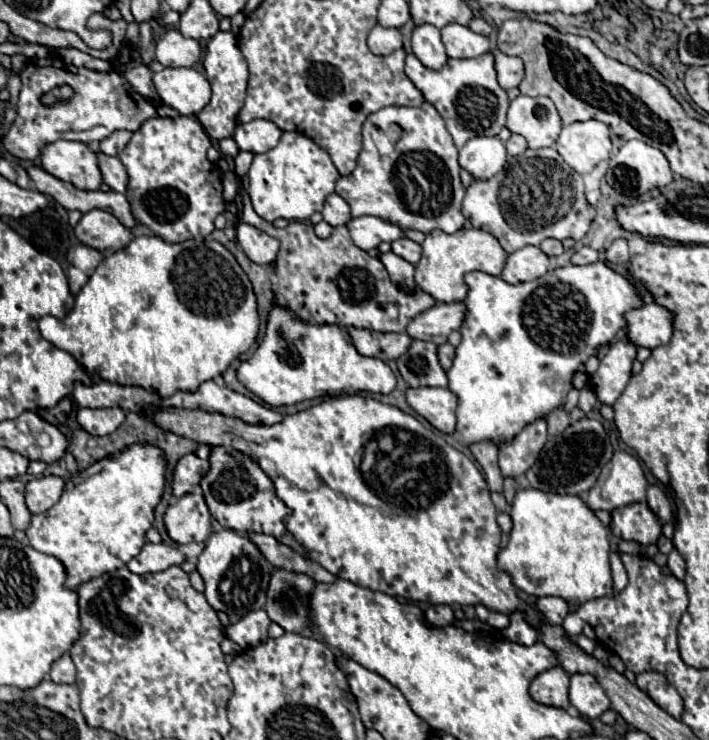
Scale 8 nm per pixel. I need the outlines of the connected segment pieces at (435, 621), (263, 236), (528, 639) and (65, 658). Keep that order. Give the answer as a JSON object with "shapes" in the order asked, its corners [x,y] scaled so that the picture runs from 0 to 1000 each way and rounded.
{"shapes":[[[[606,818],[598,831],[615,847],[629,847],[640,839],[640,828],[638,828],[635,818]]],[[[350,301],[336,304],[333,320],[353,353],[358,353],[364,358],[381,358],[389,353],[389,345],[395,339],[392,323],[381,320],[378,315],[370,315],[367,309],[361,309]]],[[[736,826],[719,828],[719,845],[711,850],[711,861],[736,872],[750,872],[759,864],[756,850],[742,839]]],[[[90,882],[87,888],[82,888],[73,896],[71,918],[76,923],[104,923],[104,918],[107,918],[107,901],[104,901],[104,893],[102,893],[102,888],[96,882]]]]}

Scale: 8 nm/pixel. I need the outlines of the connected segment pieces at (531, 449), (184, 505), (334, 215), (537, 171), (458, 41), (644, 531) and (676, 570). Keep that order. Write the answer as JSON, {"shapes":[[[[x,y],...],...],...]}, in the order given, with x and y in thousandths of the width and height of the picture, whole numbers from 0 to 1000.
{"shapes":[[[[762,564],[745,572],[722,596],[705,599],[705,636],[711,645],[731,645],[739,642],[759,620],[762,607],[773,593],[770,585],[770,566]]],[[[265,666],[243,680],[231,693],[231,709],[243,731],[260,736],[268,731],[291,731],[299,720],[296,691],[288,672],[279,666]]],[[[477,261],[463,264],[463,269],[460,269],[460,274],[457,274],[457,285],[454,285],[454,291],[457,291],[457,299],[465,301],[468,307],[488,304],[488,301],[496,296],[491,274],[488,274]]],[[[776,201],[776,223],[770,220],[770,215],[767,215],[767,223],[762,223],[762,218],[756,215],[719,212],[714,228],[708,228],[691,245],[669,245],[657,255],[652,288],[663,296],[663,301],[671,309],[680,309],[697,318],[714,342],[725,342],[742,331],[762,331],[773,320],[790,323],[790,326],[798,320],[821,323],[838,296],[838,282],[827,274],[827,266],[824,266],[821,239],[812,231],[807,231],[807,226],[801,226],[801,220],[781,201]]],[[[632,31],[632,36],[623,36],[623,58],[629,64],[629,74],[643,80],[669,80],[691,69],[688,50],[646,31]]],[[[891,680],[883,685],[866,688],[860,699],[863,699],[860,718],[872,728],[917,736],[917,734],[925,734],[925,728],[934,723],[934,712],[911,680]]],[[[948,742],[948,747],[942,750],[942,769],[945,769],[948,777],[956,780],[959,785],[968,780],[968,758],[962,755],[962,750],[959,750],[953,742]]]]}

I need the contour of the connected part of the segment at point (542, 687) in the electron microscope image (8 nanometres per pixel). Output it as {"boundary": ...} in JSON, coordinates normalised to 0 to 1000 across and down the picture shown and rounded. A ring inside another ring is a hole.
{"boundary":[[[793,901],[762,909],[748,926],[748,939],[756,950],[801,958],[801,909]]]}

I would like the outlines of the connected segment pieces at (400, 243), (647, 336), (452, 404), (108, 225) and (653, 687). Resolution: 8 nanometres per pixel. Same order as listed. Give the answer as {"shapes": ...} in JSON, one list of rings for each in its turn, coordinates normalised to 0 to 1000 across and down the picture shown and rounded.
{"shapes":[[[[567,320],[567,323],[559,323],[559,326],[553,326],[553,339],[556,339],[561,347],[573,350],[575,355],[587,358],[587,355],[592,353],[595,334],[592,334],[590,328],[584,328],[584,326],[578,326],[578,323]]],[[[925,409],[889,418],[880,431],[886,445],[886,461],[900,469],[922,472],[942,464],[948,453],[948,423]]],[[[592,523],[573,528],[575,547],[595,561],[618,582],[640,588],[643,585],[643,550],[646,539],[635,526],[623,523]]],[[[144,282],[118,288],[104,307],[104,315],[118,331],[138,339],[169,336],[186,326],[186,315],[158,288],[150,288]]],[[[903,909],[897,912],[897,926],[939,964],[945,964],[951,972],[962,969],[965,950],[959,936],[937,918],[931,909]]]]}

